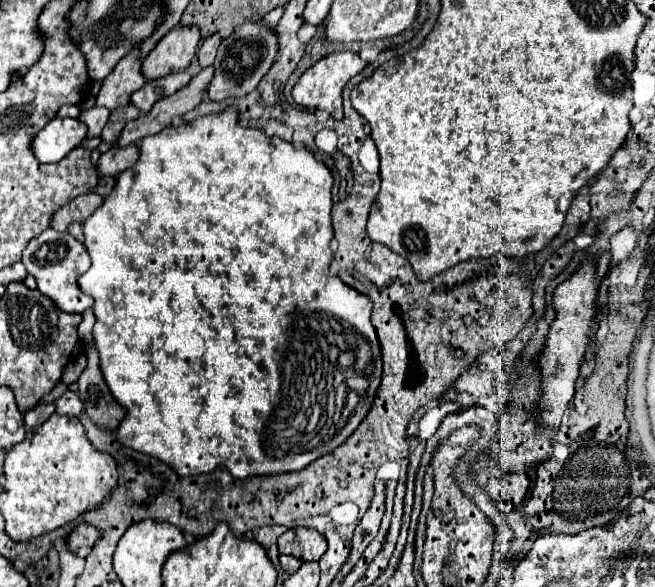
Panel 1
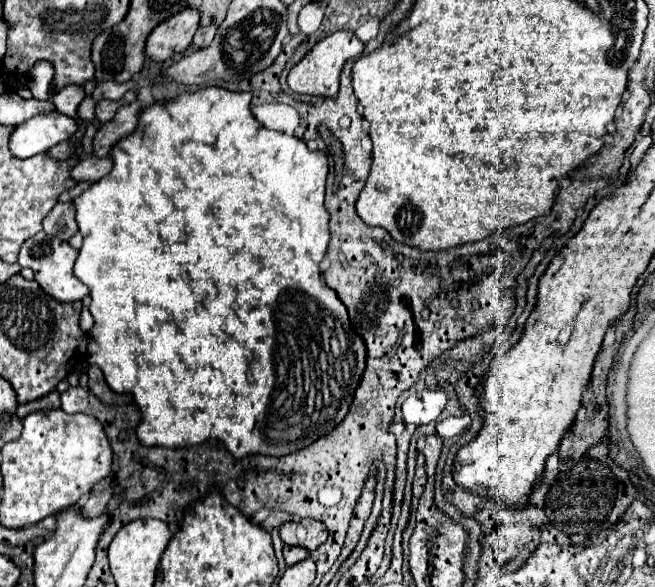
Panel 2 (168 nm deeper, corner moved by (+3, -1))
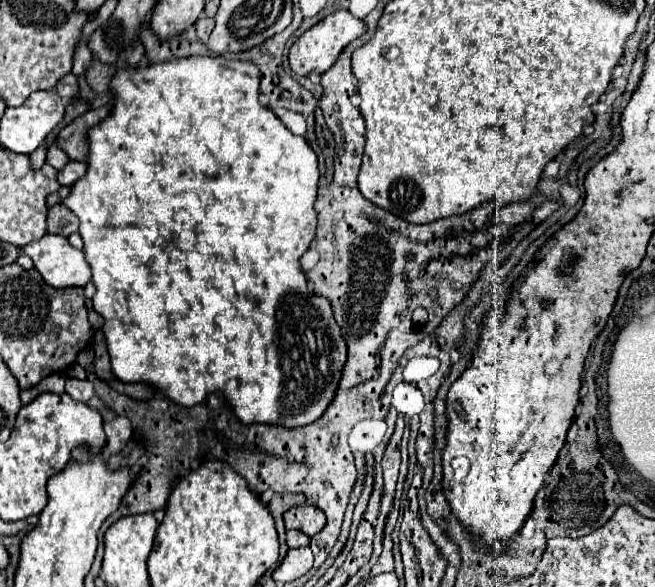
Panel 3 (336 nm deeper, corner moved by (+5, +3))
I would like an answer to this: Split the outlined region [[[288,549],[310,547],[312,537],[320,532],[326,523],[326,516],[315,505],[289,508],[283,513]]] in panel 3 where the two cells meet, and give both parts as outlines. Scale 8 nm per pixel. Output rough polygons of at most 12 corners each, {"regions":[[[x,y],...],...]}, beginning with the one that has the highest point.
{"regions":[[[315,505],[283,513],[286,531],[312,538],[325,526],[326,516]],[[299,530],[286,531],[288,549],[310,547],[311,538]]]}

